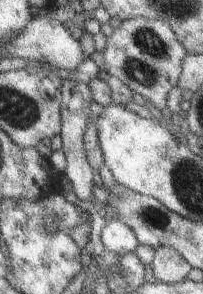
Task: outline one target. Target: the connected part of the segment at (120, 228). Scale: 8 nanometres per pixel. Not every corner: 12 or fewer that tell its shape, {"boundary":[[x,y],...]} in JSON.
{"boundary":[[106,217],[104,249],[117,255],[135,252],[135,232],[119,219]]}

